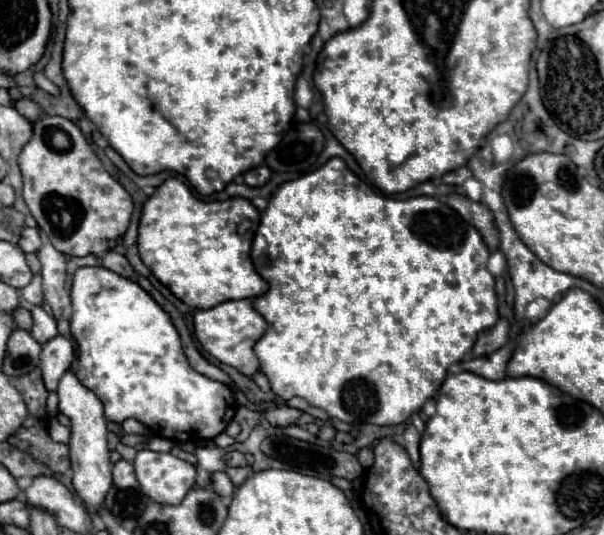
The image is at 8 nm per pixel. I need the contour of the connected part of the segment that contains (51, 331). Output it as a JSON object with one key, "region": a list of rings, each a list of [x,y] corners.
{"region":[[[34,306],[32,308],[32,318],[34,318],[34,324],[32,324],[32,330],[30,334],[34,336],[34,340],[38,340],[40,344],[52,340],[58,330],[56,330],[56,320],[44,312],[42,306]]]}

